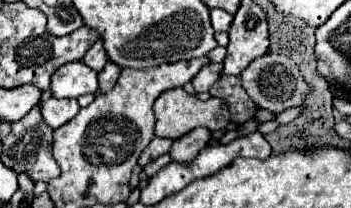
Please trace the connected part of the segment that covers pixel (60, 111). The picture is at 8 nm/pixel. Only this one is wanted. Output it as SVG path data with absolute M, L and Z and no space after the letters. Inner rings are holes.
M50 97L46 101L42 101L42 117L44 121L52 127L52 129L58 129L62 127L64 123L68 123L76 113L78 113L78 101L76 99L56 99L56 97Z

